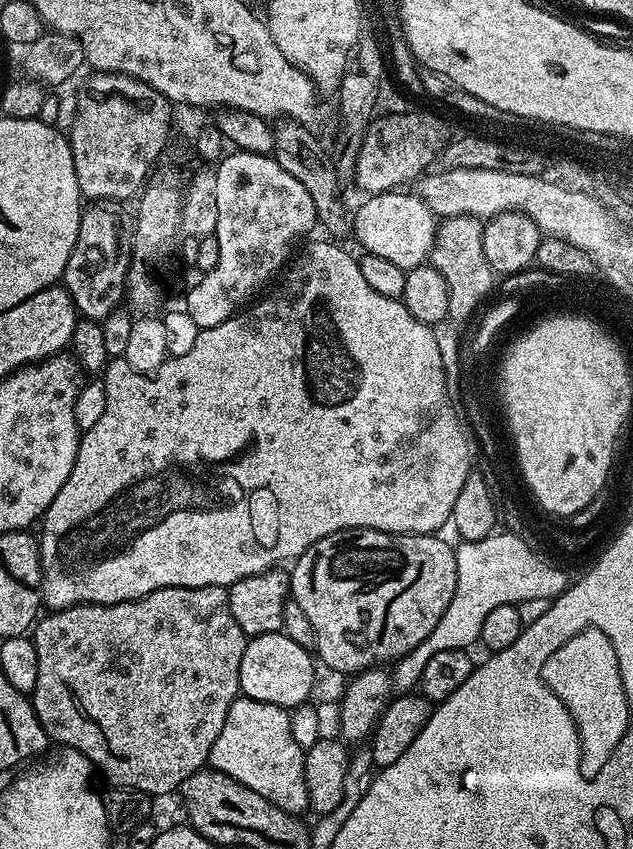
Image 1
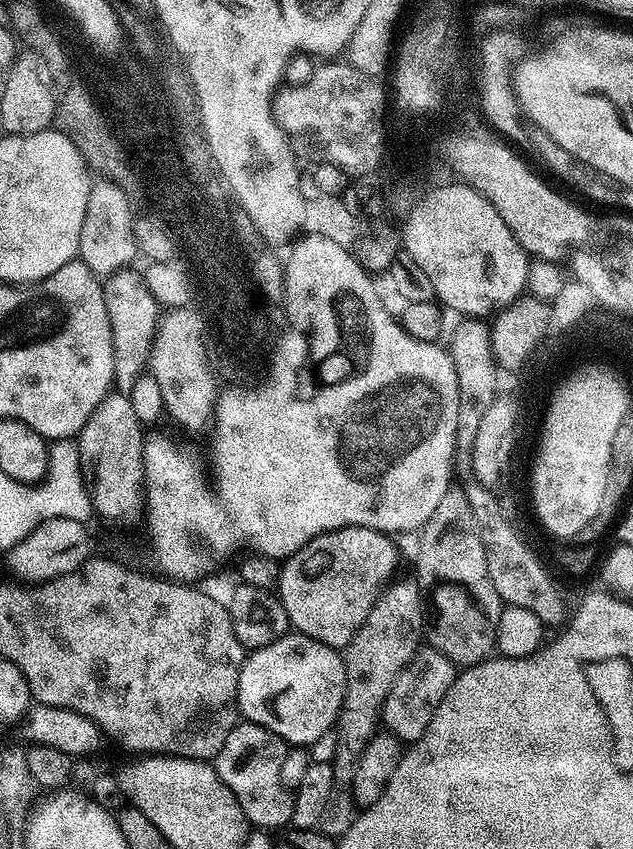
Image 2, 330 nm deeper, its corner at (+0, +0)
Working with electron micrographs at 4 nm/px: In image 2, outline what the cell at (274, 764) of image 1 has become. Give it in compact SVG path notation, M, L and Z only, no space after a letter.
M237 722L215 758L218 778L238 798L238 806L242 806L249 825L257 829L283 829L292 823L293 793L282 782L282 758L286 758L288 750L289 745L278 734L257 724Z

